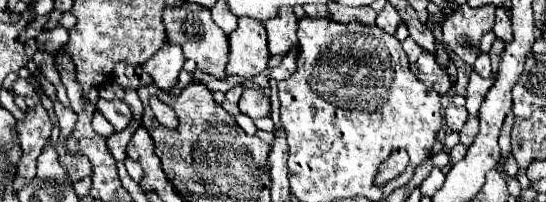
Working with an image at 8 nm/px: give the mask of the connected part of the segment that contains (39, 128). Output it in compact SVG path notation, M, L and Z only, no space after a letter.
M37 104L25 114L25 118L17 126L19 126L21 148L23 148L23 160L19 168L21 170L29 168L29 182L31 182L37 172L37 156L41 154L43 144L51 134L51 122L49 116L45 114L45 108Z

